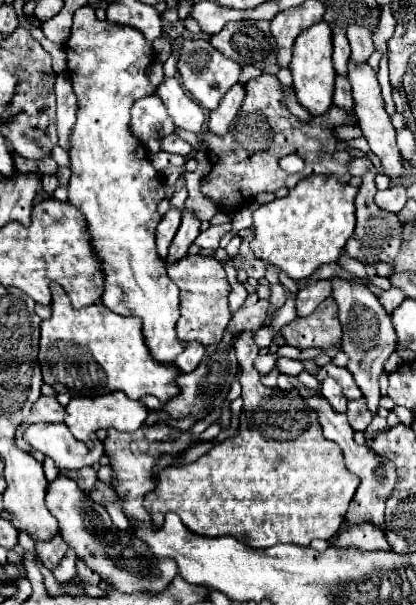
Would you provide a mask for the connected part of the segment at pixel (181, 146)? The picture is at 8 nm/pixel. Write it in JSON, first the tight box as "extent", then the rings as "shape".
{"extent":[162,135,192,155],"shape":[[[168,135],[168,137],[164,137],[162,141],[162,149],[164,151],[168,151],[168,153],[178,153],[178,155],[188,155],[190,151],[192,151],[192,147],[190,147],[190,143],[186,143],[186,141],[182,141],[178,135]]]}

